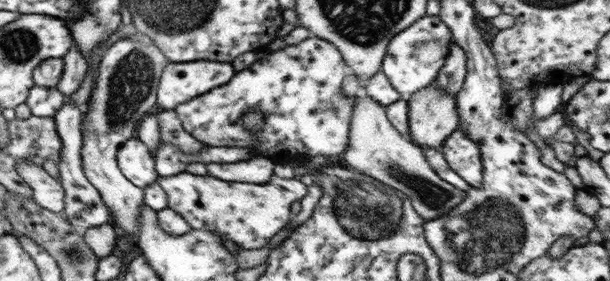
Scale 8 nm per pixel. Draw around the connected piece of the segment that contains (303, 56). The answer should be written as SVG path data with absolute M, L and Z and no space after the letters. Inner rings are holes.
M310 35L301 43L271 51L267 59L257 60L244 71L235 72L228 84L177 105L174 111L179 116L184 131L206 147L241 147L250 151L251 147L261 147L259 153L257 149L253 149L253 155L263 155L269 159L281 155L302 159L327 157L340 161L349 145L349 123L353 119L351 115L355 107L355 97L349 98L341 92L343 80L350 73L342 55L332 43ZM249 111L259 111L263 115L259 132L249 132L243 126L243 115L247 115Z

